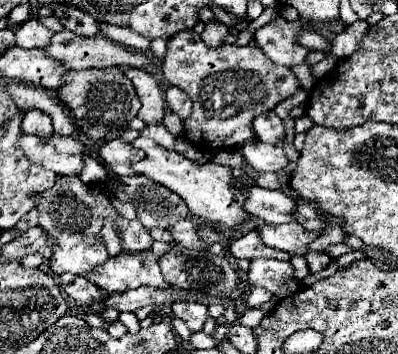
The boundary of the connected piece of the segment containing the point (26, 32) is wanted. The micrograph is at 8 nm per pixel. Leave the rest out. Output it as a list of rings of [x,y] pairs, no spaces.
[[[28,19],[22,25],[16,27],[16,45],[22,49],[34,49],[34,47],[48,47],[48,41],[52,39],[54,31],[44,27],[38,19]]]

